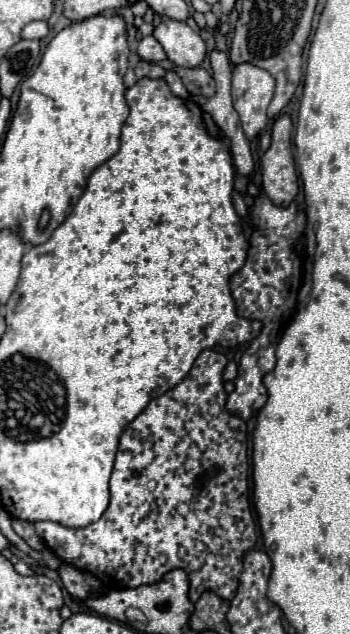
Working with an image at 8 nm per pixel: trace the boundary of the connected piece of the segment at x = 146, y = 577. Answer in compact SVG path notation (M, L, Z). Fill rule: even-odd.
M207 349L205 353L201 353L201 357L197 357L197 361L193 363L193 369L189 371L189 375L177 387L173 387L169 393L153 399L147 405L147 409L123 431L123 435L119 439L119 451L117 451L117 457L115 457L113 475L111 475L111 505L97 523L91 523L87 527L77 527L77 529L75 527L67 529L59 523L53 523L53 521L37 521L35 523L37 535L53 551L53 555L63 559L67 565L73 565L81 571L93 573L93 577L97 577L107 589L127 589L127 587L139 587L139 585L155 585L157 581L161 581L161 577L165 573L169 573L173 569L185 569L185 573L191 579L193 591L199 591L197 595L201 595L203 591L215 591L217 593L219 589L225 589L225 593L217 593L221 599L231 601L235 597L237 585L239 585L239 573L243 569L243 555L245 555L245 551L249 551L255 545L257 535L255 535L255 521L253 521L251 507L249 507L249 485L247 485L247 471L249 471L249 463L247 463L247 423L241 417L237 417L237 415L233 415L225 409L227 393L223 389L223 379L221 379L225 365L227 365L225 355L221 355L213 349ZM213 405L221 407L219 415L211 415ZM179 503L185 503L191 511L187 515L179 515L179 511L177 511Z

